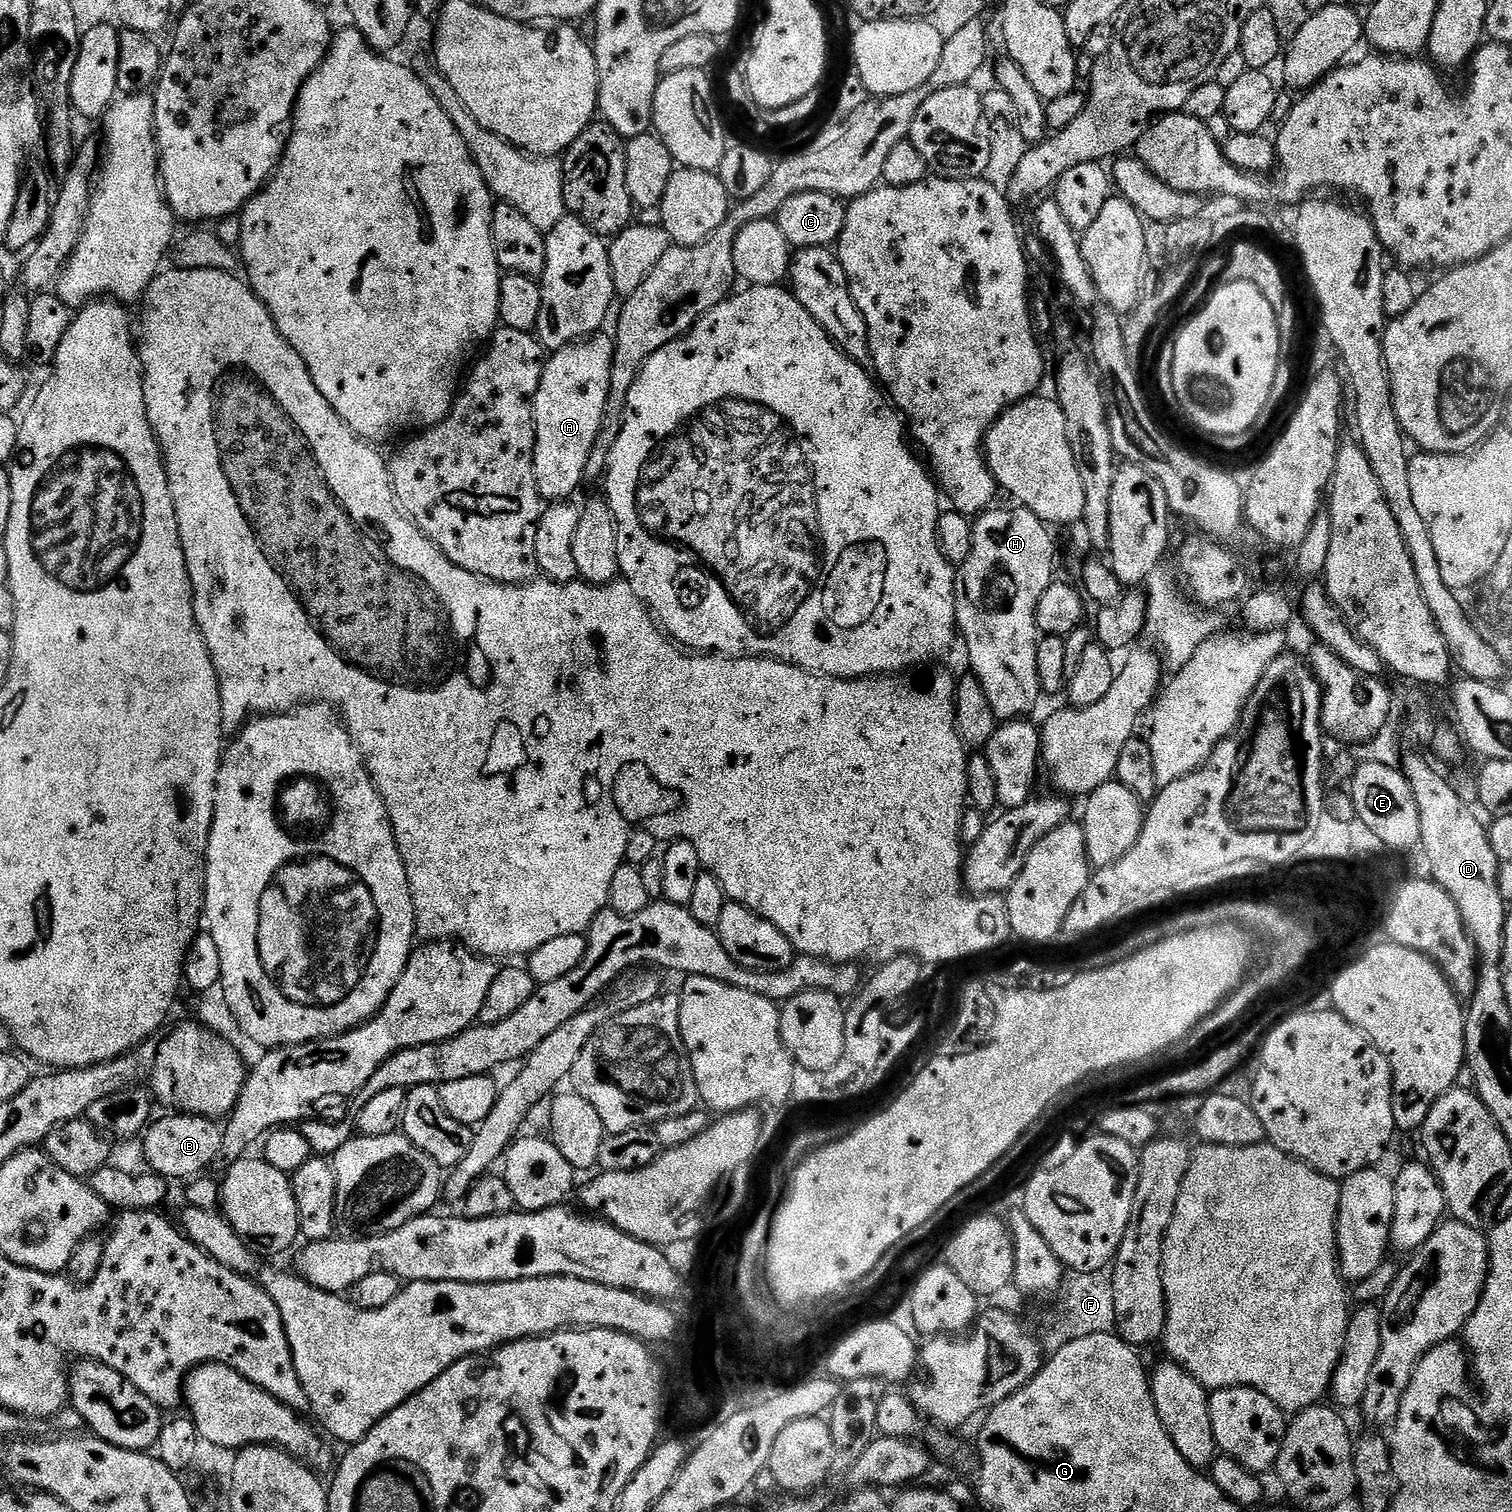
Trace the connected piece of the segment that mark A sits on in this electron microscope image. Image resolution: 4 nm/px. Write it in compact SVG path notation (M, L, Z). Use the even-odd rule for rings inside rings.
M597 334L586 340L567 344L547 357L540 389L536 392L536 481L541 501L564 502L585 483L583 471L590 452L594 450L606 413L607 396L610 394L611 368L615 360L615 346L611 335Z

